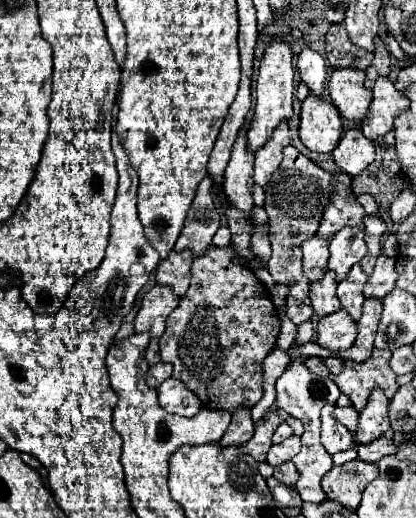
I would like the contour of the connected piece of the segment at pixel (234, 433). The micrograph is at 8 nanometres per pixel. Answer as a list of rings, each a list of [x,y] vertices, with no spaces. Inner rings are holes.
[[[240,408],[232,414],[232,422],[224,436],[220,438],[220,448],[242,446],[242,442],[250,440],[254,434],[254,422],[250,418],[250,408]]]

